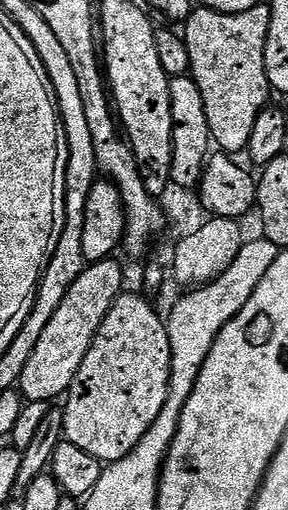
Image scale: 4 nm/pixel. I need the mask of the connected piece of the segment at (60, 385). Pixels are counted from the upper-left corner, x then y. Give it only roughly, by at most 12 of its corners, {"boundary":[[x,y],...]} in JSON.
{"boundary":[[115,259],[65,291],[25,371],[24,402],[54,402],[124,292]]}

